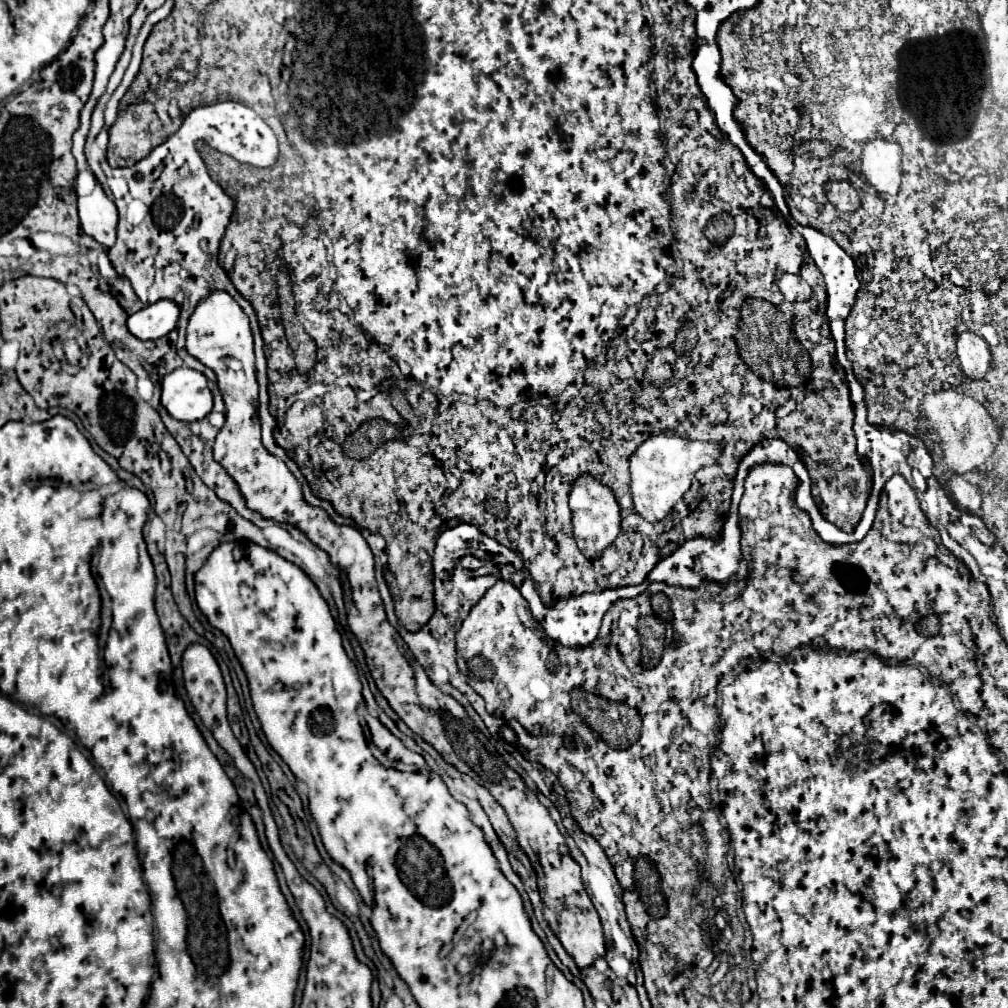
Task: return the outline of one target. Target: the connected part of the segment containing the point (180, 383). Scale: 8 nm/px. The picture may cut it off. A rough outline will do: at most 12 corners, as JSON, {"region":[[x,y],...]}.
{"region":[[181,366],[163,378],[161,404],[175,420],[211,412],[201,372]]}

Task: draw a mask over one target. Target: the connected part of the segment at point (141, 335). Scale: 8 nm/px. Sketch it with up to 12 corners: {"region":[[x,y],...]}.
{"region":[[173,300],[131,314],[129,332],[139,340],[169,334],[179,320]]}

